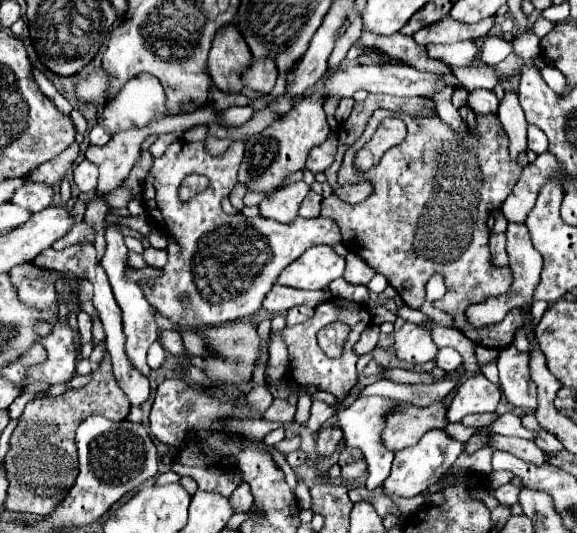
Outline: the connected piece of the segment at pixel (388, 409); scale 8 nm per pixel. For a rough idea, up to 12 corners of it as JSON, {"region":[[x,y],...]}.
{"region":[[361,395],[337,413],[351,447],[361,449],[367,489],[391,473],[393,453],[381,431],[389,413],[405,403]]}

